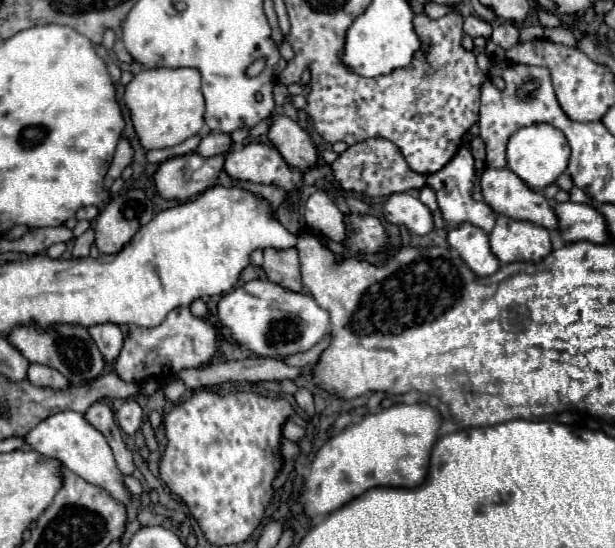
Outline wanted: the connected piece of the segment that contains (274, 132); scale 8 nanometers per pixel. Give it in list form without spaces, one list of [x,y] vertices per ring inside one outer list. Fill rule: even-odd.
[[[274,115],[274,125],[268,131],[268,139],[292,167],[312,169],[318,165],[320,157],[316,143],[296,121],[284,115]]]

